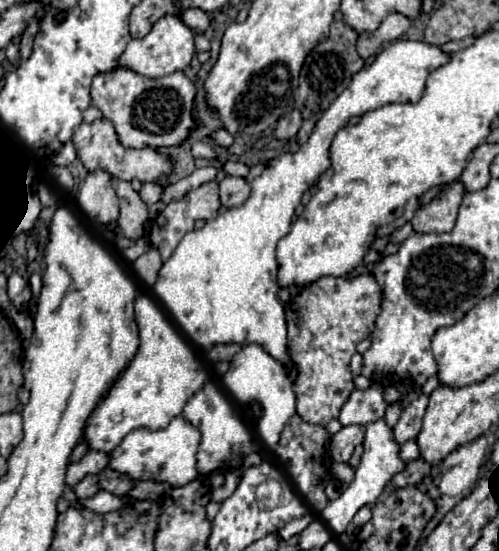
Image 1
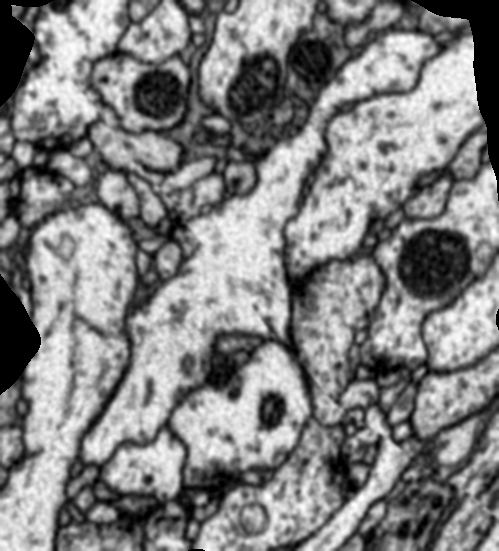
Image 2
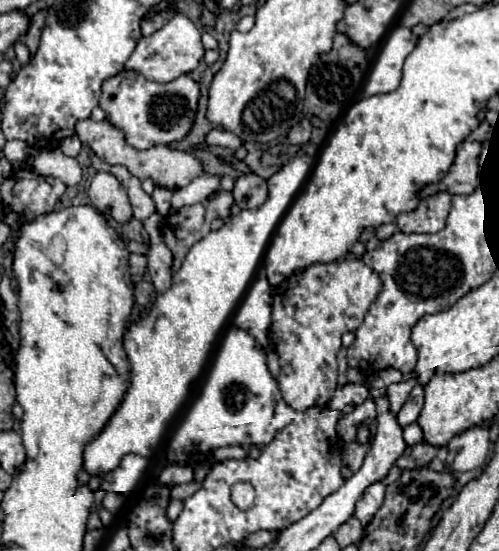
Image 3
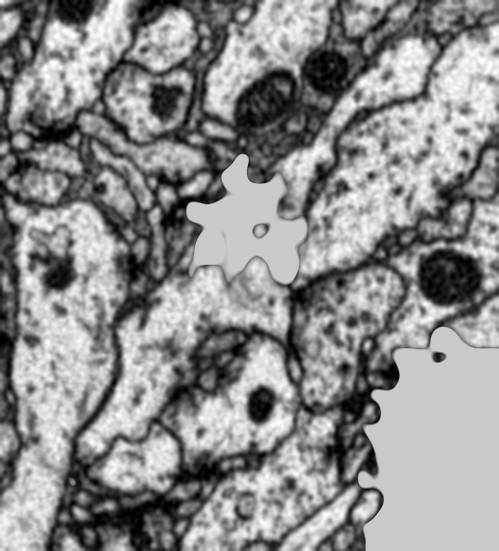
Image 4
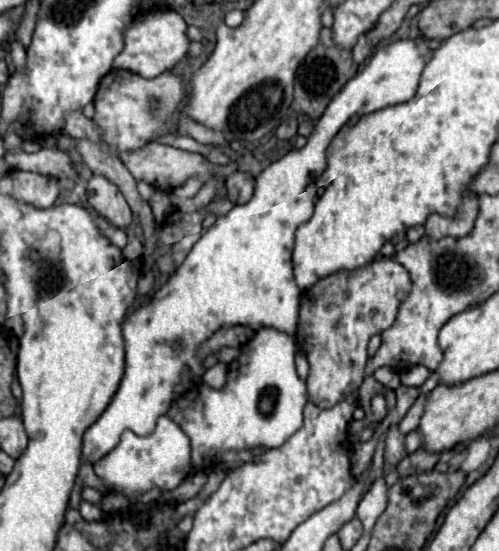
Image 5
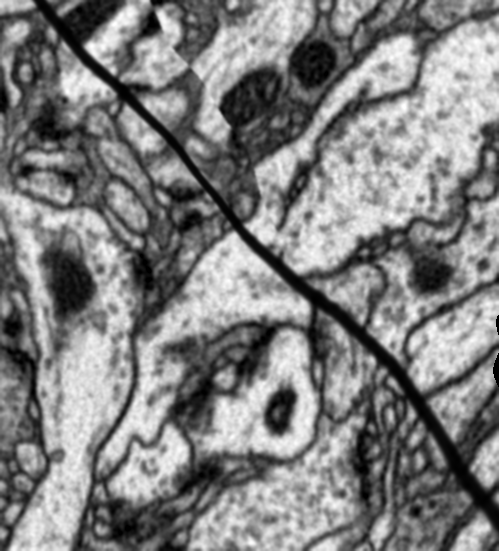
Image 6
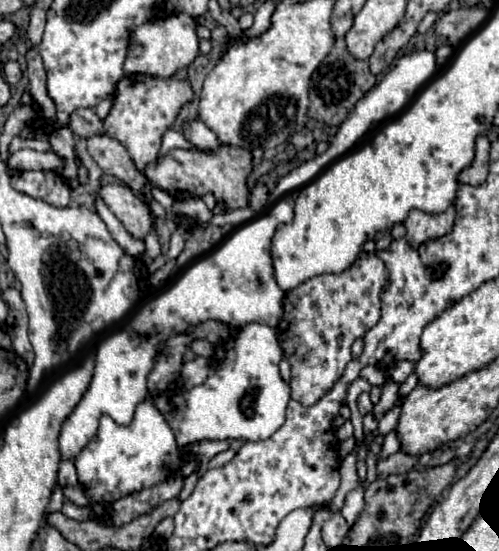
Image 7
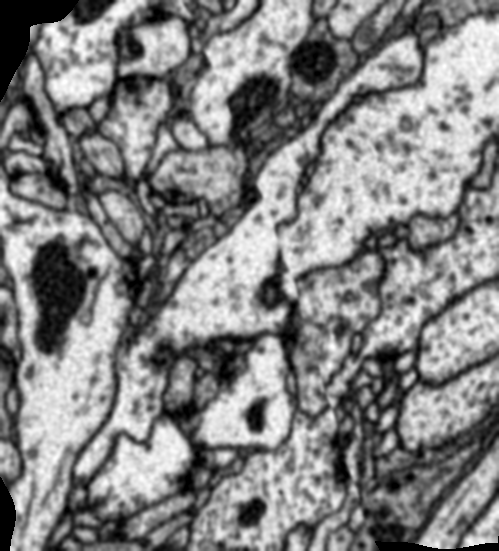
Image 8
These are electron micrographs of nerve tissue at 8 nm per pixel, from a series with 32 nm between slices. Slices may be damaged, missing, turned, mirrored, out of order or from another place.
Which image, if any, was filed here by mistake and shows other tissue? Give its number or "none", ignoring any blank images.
none

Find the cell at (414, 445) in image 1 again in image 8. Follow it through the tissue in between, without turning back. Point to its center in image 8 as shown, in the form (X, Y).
(389, 442)

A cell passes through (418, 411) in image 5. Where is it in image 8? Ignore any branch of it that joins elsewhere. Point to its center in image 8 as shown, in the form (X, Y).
(388, 419)

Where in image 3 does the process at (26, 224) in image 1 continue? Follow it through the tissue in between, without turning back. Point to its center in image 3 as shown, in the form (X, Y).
(3, 231)

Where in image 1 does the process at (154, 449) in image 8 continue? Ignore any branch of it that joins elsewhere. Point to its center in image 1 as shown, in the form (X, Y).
(167, 454)

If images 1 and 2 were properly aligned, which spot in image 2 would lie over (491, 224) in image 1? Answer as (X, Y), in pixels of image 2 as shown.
(478, 208)

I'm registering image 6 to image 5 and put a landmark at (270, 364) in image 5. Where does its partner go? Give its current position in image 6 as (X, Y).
(287, 366)

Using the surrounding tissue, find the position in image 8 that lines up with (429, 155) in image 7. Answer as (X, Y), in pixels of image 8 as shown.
(437, 161)

